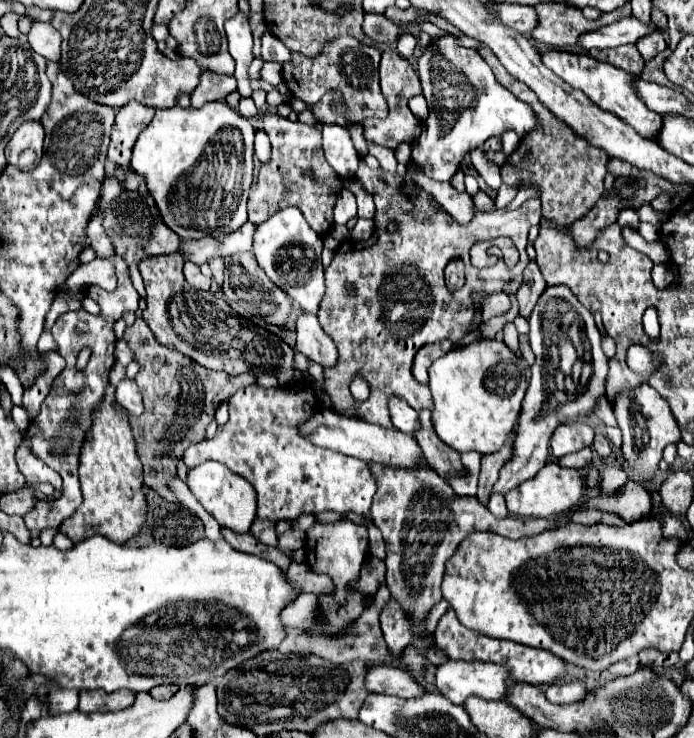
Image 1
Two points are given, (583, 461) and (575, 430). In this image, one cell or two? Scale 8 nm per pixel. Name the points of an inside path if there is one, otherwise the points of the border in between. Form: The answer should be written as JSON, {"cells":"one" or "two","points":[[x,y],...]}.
{"cells":"two","points":[[556,461],[560,459],[560,457],[563,457],[564,455],[569,455],[570,453],[577,453],[582,449],[591,447]]}

